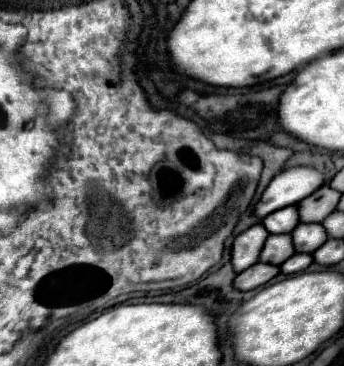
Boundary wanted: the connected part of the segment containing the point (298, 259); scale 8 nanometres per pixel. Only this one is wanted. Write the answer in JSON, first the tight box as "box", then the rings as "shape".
{"box":[280,253,314,275],"shape":[[[294,253],[286,263],[282,263],[280,265],[280,269],[282,269],[282,273],[286,273],[286,275],[292,275],[292,273],[300,273],[300,271],[304,271],[304,269],[308,269],[310,265],[312,265],[312,261],[314,261],[314,257],[312,255],[302,255],[302,253]]]}

